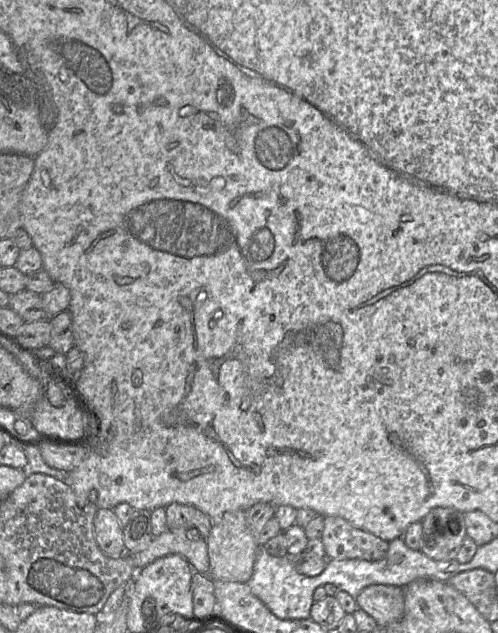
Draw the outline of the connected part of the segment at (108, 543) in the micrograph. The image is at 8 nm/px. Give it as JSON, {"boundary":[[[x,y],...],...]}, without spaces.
{"boundary":[[[99,509],[94,519],[94,532],[99,548],[111,558],[126,553],[123,528],[113,509]]]}

